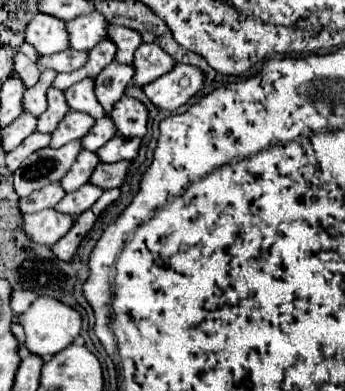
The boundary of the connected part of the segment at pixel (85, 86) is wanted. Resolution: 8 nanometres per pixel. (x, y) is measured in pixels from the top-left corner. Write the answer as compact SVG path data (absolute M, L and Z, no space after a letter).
M90 78L80 80L72 88L68 88L64 92L64 96L66 96L66 104L74 112L84 112L84 114L92 116L94 120L100 120L104 116L104 108L100 104L96 104L96 96L92 92L92 80Z

